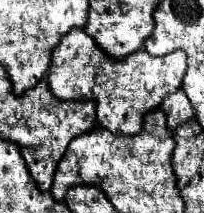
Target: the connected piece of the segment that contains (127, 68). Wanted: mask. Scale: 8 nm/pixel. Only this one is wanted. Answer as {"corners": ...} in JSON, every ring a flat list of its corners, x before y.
{"corners":[[72,28,52,50,52,64,46,78,54,96,60,100,94,100,100,126,132,136,140,132,144,114,158,108,164,96,180,88,184,68,186,56,182,50,166,56,150,56,140,48,124,58,112,58,98,48,96,40,84,28]]}

